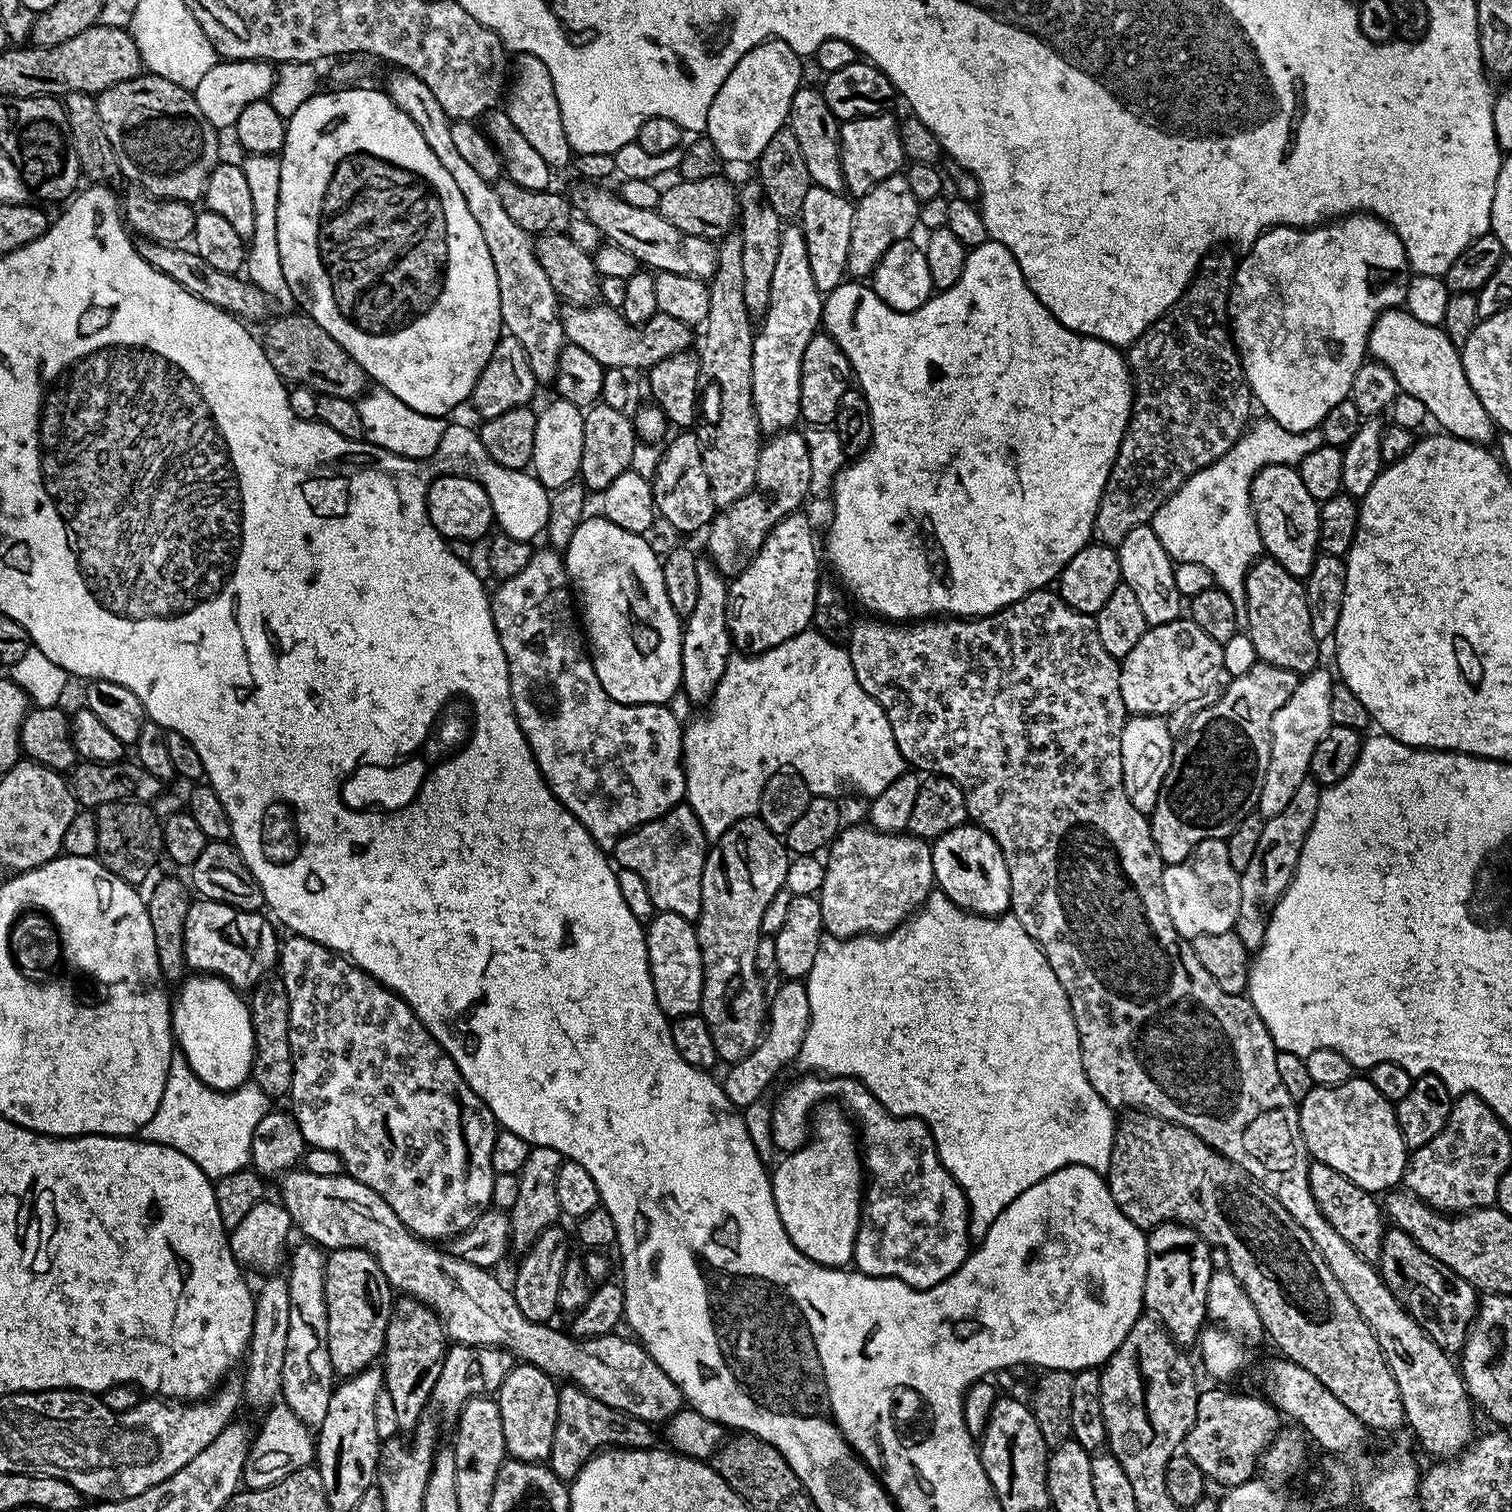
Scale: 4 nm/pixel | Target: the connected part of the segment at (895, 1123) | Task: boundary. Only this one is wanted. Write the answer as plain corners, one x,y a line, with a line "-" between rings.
816,1074
804,1075
808,1076
786,1085
772,1104
772,1140
781,1148
781,1153
798,1151
810,1136
810,1113
829,1098
839,1101
858,1125
858,1132
862,1137
862,1164
866,1169
867,1179
869,1176
872,1181
869,1184
867,1181
866,1191
862,1196
862,1219
852,1255
855,1271
865,1272
867,1276
901,1280
911,1288
933,1288
938,1286
938,1282
950,1278
950,1274
963,1266
970,1251
968,1197
940,1160
927,1122
916,1116
890,1114
890,1110
886,1110
886,1106
882,1106
882,1102
874,1098
872,1091
861,1080
852,1076
821,1078

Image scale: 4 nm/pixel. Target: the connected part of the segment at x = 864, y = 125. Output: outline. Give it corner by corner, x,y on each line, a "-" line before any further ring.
881,114
843,121
840,124
840,161
844,187
856,198
865,196
885,177
895,175
903,169
906,157
902,150
897,117
892,117
892,114

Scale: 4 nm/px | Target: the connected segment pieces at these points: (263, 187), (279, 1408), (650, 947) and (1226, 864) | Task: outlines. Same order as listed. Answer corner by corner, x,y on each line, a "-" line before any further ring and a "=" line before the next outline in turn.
245,155
242,167
250,186
250,199
254,201
254,234
246,244
246,276
258,290
262,290
280,310
297,307
290,286
282,274
282,258
278,255
278,190
280,189
280,161
276,156
=
276,1402
267,1409
268,1417
251,1441
248,1457
244,1463
243,1483
248,1488
265,1488
290,1474
294,1470
309,1467
314,1460
314,1436
309,1428
296,1417
294,1410
283,1402
=
657,912
647,921
644,941
648,951
648,969
652,975
654,998
664,1015
669,1018
697,1015
702,1002
704,963
695,923
678,914
=
1227,840
1198,842
1191,854
1182,858
1182,862
1167,865
1162,874
1162,890
1166,894
1166,910
1170,910
1170,922
1174,922
1174,930
1185,938
1226,934
1235,929
1240,873
1230,866

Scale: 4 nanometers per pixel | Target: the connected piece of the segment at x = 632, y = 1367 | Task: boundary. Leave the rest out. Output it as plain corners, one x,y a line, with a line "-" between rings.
305,1168
289,1169
279,1179
281,1204
292,1218
293,1225
300,1230
305,1239
324,1250
337,1248
361,1248
366,1250
382,1266
382,1274
386,1274
388,1284
393,1290
400,1288
405,1297
420,1300
423,1304
434,1306
434,1311
444,1327
444,1335
449,1341
457,1344
473,1346
495,1346
504,1348
513,1357
540,1368
547,1376
560,1382
576,1384
586,1394
598,1398
598,1402
606,1402
614,1410
622,1410
626,1414
647,1420
656,1426
666,1422
675,1412
679,1412
685,1403
684,1395
674,1382
670,1382
670,1374
650,1358
650,1354
635,1339
627,1335
609,1334
607,1336
589,1336
577,1338
567,1331
559,1332
551,1323
535,1324
518,1310
518,1306
506,1298
506,1284
489,1269
479,1268
462,1258
452,1255
451,1251
439,1252
433,1243
414,1235
386,1206
386,1202
370,1186
358,1182
353,1176
318,1176
310,1174

